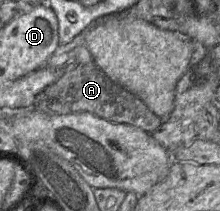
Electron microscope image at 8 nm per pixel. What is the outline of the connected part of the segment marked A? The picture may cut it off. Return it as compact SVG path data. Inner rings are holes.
M94 62L79 64L64 73L46 88L33 105L34 109L49 115L89 112L110 122L136 126L153 133L163 123L137 96L114 83Z

